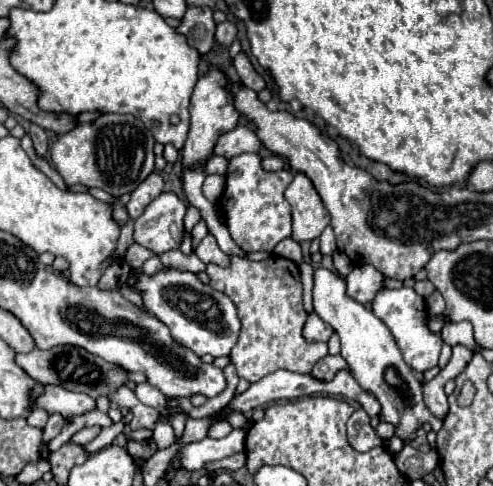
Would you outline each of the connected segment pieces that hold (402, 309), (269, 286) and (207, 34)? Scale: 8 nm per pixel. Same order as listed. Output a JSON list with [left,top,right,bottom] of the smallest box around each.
[[371,288,443,372],[205,256,327,382],[177,6,215,54]]

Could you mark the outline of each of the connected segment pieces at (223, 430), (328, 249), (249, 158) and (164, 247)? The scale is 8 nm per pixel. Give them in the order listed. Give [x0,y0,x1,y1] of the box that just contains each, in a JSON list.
[[207,422,233,438],[319,226,337,256],[217,154,293,252],[135,192,187,254]]

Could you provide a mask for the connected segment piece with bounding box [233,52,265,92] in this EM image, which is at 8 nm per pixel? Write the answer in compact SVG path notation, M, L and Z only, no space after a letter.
M239 52L239 54L233 58L233 66L235 66L241 82L243 82L247 88L251 88L251 90L255 90L255 92L259 92L259 90L265 88L263 78L255 72L253 64L249 62L249 58L247 58L243 52Z

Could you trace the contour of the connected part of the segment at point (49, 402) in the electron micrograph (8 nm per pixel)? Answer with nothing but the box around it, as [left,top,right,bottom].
[35,386,95,418]

